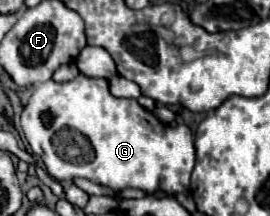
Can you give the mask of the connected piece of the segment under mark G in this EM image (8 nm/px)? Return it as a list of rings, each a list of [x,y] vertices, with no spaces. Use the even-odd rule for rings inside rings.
[[[79,74],[71,82],[47,80],[39,84],[21,112],[21,128],[33,148],[33,154],[41,156],[49,176],[59,182],[81,176],[95,184],[109,186],[111,190],[139,188],[147,194],[153,194],[157,190],[179,194],[190,186],[191,173],[195,166],[195,146],[191,130],[185,124],[169,126],[159,122],[153,112],[139,106],[133,98],[115,98],[109,92],[109,82],[105,78],[89,78]]]

